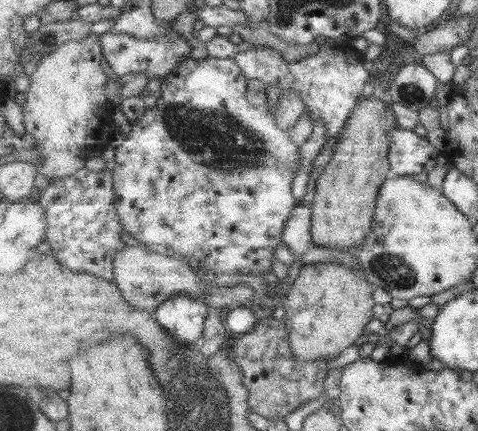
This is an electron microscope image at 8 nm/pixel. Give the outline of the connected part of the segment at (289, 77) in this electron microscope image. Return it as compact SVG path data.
M350 43L344 45L322 45L319 51L298 61L286 61L285 57L272 47L243 46L233 57L249 79L262 79L267 86L279 85L281 92L294 90L301 98L311 120L324 122L326 142L337 143L344 133L350 115L358 105L358 99L371 80L371 71L362 64L363 53Z

